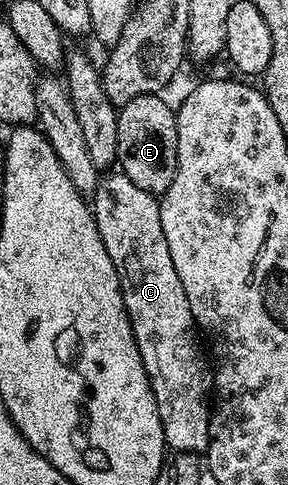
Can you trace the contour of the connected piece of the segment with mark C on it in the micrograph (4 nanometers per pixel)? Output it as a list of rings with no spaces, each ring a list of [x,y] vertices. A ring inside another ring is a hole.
[[[119,170],[108,175],[90,198],[92,217],[96,219],[102,246],[106,246],[106,254],[110,254],[120,276],[132,333],[158,402],[165,445],[172,452],[207,453],[208,423],[212,417],[210,364],[207,359],[200,360],[190,301],[174,271],[166,234],[162,234],[159,199],[134,186]]]

